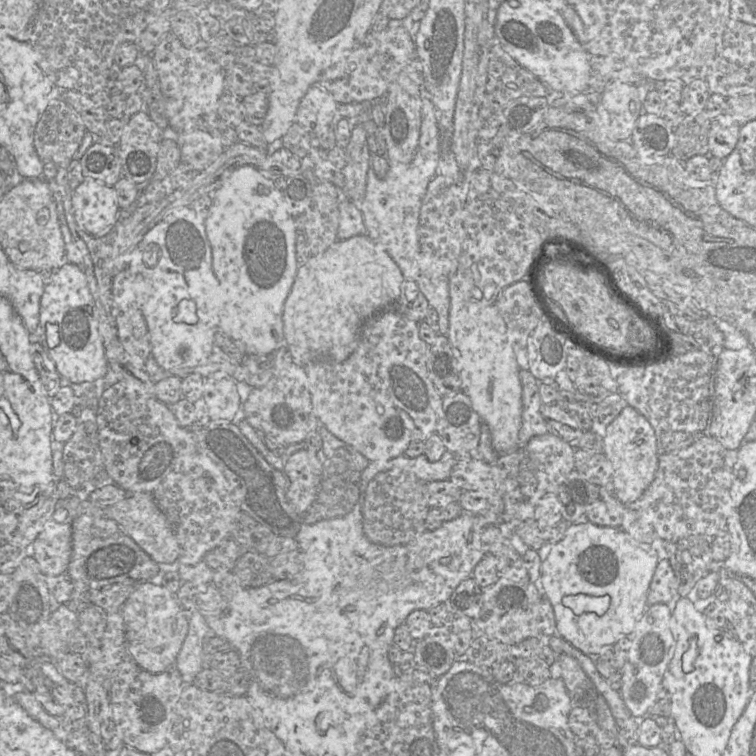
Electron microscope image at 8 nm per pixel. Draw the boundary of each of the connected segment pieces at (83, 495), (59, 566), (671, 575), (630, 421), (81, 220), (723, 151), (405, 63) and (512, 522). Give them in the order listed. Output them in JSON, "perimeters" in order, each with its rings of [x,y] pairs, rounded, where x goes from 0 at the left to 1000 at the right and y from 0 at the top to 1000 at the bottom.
{"perimeters":[[[[98,651],[98,655],[78,660],[74,671],[83,671],[93,680],[93,687],[110,680],[131,683],[152,689],[159,698],[206,745],[228,746],[239,735],[239,725],[220,681],[210,672],[197,652],[168,652],[149,669],[124,669],[116,663],[115,651]]],[[[65,688],[41,721],[41,735],[66,769],[87,762],[95,729],[93,692]]],[[[873,739],[860,771],[856,799],[882,799],[890,812],[892,803],[898,791],[897,766],[884,739]]],[[[829,536],[796,567],[798,599],[810,619],[813,657],[824,667],[841,664],[865,635],[870,619],[866,571],[858,557],[840,540]]],[[[111,235],[97,251],[95,272],[102,298],[123,312],[136,312],[157,290],[159,274],[149,246],[123,235]]],[[[960,149],[942,157],[937,179],[938,206],[963,208],[976,188],[980,167]]],[[[534,34],[513,36],[504,42],[489,41],[450,82],[430,93],[419,112],[434,120],[447,138],[496,135],[512,124],[515,114],[530,97],[558,111],[554,81],[542,42]]],[[[687,647],[665,655],[667,677],[659,694],[664,706],[677,712],[683,698],[697,687],[706,687],[708,671],[694,663]]]]}

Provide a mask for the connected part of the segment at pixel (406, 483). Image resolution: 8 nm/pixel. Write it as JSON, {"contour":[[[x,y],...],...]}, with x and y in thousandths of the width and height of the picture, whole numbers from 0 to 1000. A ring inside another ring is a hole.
{"contour":[[[528,620],[503,624],[488,638],[479,675],[480,701],[488,716],[507,722],[536,721],[565,702],[562,688],[569,671],[560,652],[560,640],[548,627]]]}

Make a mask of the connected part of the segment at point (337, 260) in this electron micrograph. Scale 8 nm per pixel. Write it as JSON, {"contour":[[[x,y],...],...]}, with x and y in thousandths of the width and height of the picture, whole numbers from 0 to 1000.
{"contour":[[[478,310],[446,317],[425,336],[413,339],[403,349],[396,351],[374,407],[376,458],[394,483],[419,476],[455,478],[466,467],[484,423],[530,397],[530,378],[534,370],[524,347],[487,311]]]}

